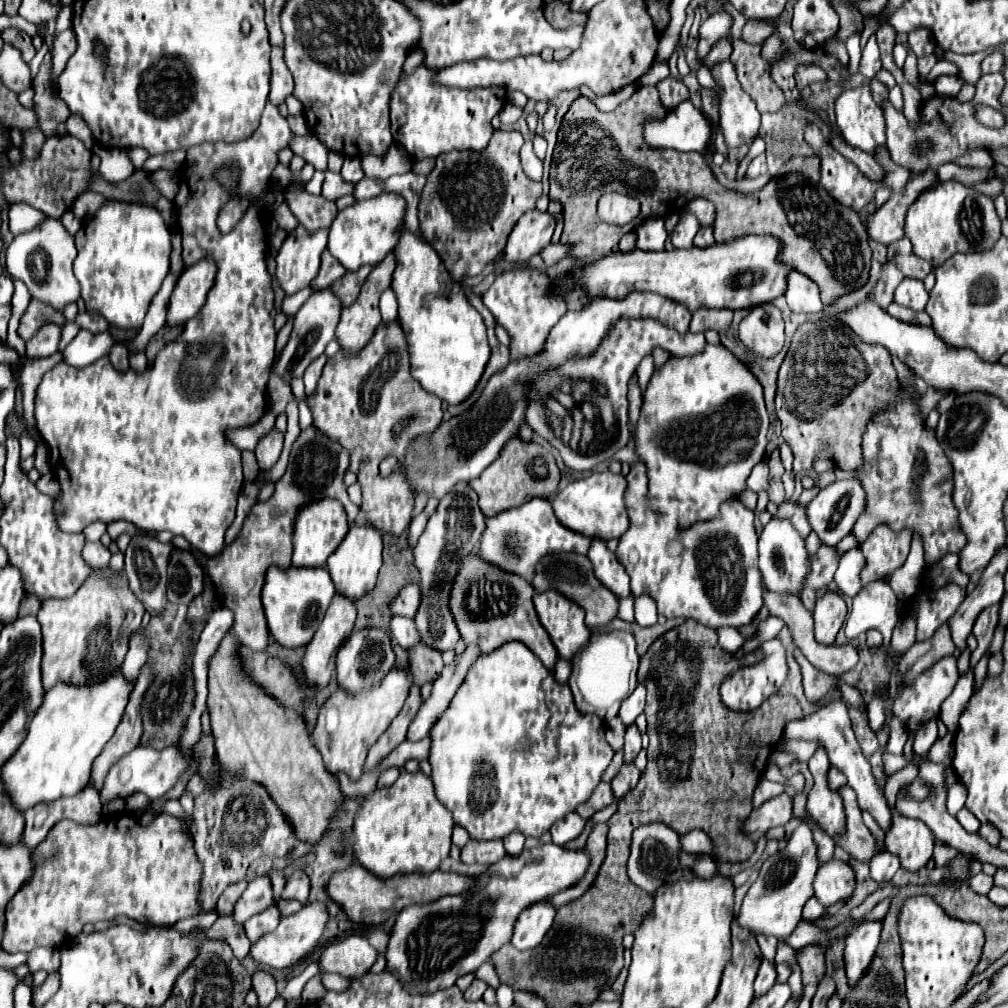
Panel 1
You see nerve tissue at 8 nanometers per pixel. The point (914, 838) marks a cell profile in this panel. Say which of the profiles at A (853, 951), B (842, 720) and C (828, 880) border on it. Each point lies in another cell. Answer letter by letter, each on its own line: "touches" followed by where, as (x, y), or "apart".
A: apart
B: touches (891, 822)
C: apart

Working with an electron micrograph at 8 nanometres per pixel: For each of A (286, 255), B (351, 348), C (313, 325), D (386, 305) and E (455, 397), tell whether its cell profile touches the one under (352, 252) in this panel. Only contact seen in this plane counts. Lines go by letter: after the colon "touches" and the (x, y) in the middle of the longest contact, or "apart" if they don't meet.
A: touches (327, 238)
B: touches (382, 259)
C: apart
D: apart
E: touches (396, 238)

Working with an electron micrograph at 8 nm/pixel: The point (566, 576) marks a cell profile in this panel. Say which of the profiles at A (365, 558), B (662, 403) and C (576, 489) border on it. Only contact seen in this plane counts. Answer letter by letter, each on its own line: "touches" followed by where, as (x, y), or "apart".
A: apart
B: apart
C: apart

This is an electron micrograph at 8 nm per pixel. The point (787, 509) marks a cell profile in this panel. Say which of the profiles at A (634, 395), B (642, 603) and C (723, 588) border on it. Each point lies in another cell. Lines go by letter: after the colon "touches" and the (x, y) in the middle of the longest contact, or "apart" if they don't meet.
A: apart
B: apart
C: apart

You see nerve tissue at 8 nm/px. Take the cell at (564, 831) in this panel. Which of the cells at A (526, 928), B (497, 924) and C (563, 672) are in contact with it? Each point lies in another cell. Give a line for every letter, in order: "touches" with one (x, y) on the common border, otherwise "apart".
A: apart
B: touches (554, 843)
C: apart

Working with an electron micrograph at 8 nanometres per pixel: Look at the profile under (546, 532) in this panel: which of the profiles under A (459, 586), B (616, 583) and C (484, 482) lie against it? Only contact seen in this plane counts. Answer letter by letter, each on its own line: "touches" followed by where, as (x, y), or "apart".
A: touches (502, 567)
B: touches (589, 547)
C: touches (518, 506)

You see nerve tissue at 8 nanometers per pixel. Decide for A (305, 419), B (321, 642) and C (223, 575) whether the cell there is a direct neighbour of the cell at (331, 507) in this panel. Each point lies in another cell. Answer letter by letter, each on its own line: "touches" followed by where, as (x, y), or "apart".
A: apart
B: apart
C: touches (310, 504)

